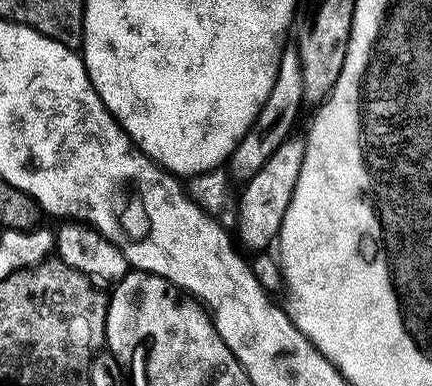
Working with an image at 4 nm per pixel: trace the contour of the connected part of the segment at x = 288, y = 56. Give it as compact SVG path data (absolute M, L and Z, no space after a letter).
M294 50L283 51L282 61L278 64L276 82L272 86L272 94L268 94L268 102L262 107L260 114L254 119L254 125L246 131L246 137L239 142L229 158L228 172L233 179L235 176L239 182L251 180L260 170L260 166L264 166L264 162L272 158L275 150L281 144L287 143L289 136L286 135L293 128L298 106L302 106L303 102L298 53Z

